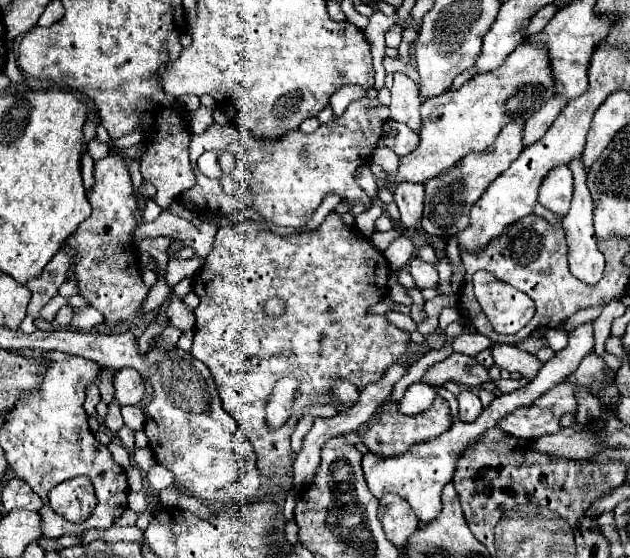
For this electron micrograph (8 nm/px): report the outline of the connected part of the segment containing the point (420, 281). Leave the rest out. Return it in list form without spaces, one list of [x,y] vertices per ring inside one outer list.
[[[418,257],[410,261],[410,275],[414,277],[414,283],[418,289],[428,289],[438,283],[438,273],[432,263],[424,263]]]

